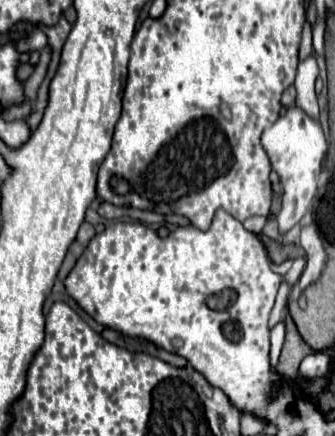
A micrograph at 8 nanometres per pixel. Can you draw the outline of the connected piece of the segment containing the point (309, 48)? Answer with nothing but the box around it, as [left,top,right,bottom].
[299,22,313,60]

